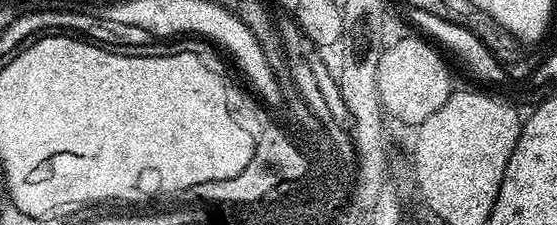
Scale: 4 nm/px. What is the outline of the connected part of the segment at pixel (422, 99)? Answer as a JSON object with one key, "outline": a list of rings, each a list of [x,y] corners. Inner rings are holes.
{"outline":[[[421,39],[418,43],[399,44],[395,51],[387,54],[380,68],[380,87],[387,108],[395,112],[398,123],[403,126],[418,126],[429,118],[429,114],[437,114],[441,106],[450,98],[453,85],[451,85],[451,72],[443,61],[444,53],[434,43]]]}

